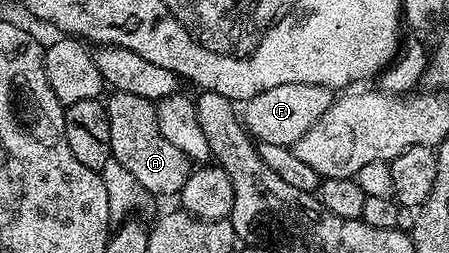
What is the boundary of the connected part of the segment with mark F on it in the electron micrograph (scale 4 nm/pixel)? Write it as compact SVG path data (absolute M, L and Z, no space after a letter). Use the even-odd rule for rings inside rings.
M278 84L278 88L266 88L243 103L242 121L257 143L282 144L292 148L298 139L310 132L310 128L314 128L314 124L318 124L318 116L330 108L332 101L334 94L327 86Z

